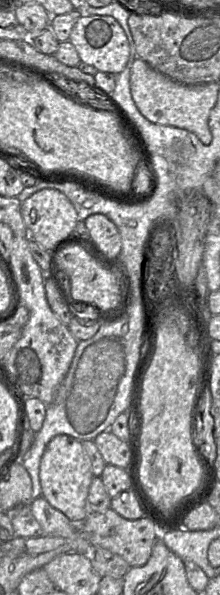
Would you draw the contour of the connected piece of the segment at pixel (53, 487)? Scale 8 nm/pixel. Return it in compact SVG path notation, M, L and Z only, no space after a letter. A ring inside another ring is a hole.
M59 434L46 445L39 466L42 496L73 523L82 523L88 514L87 496L93 477L90 458L80 440Z

